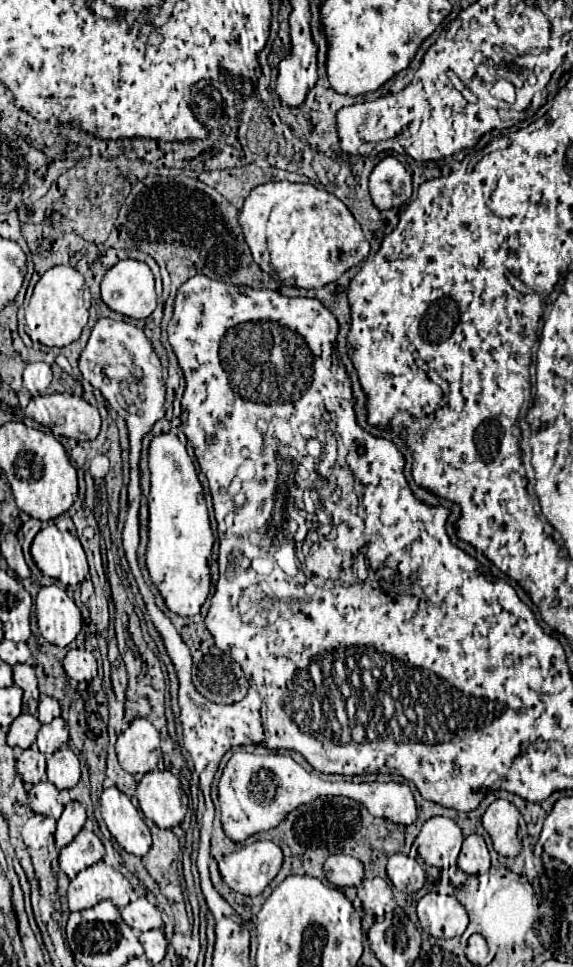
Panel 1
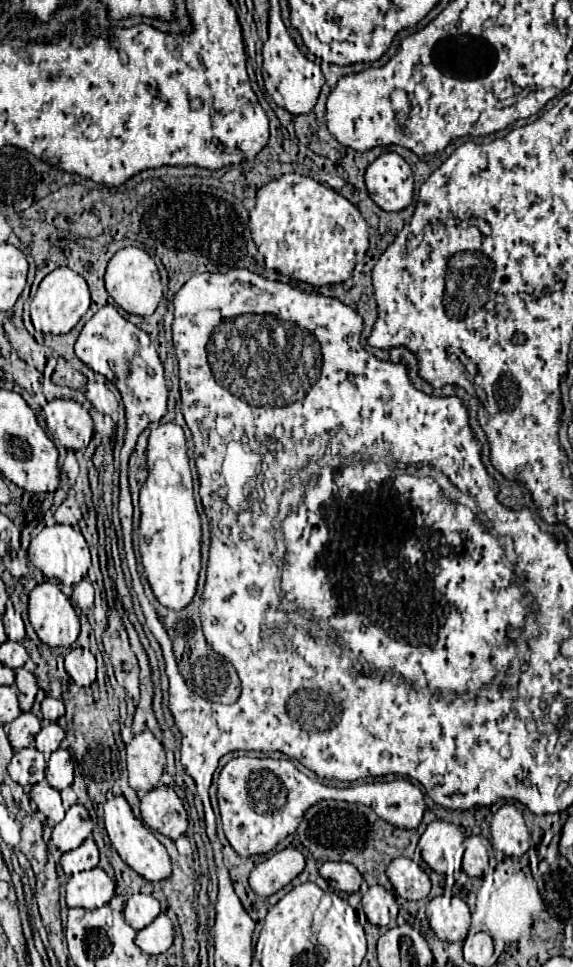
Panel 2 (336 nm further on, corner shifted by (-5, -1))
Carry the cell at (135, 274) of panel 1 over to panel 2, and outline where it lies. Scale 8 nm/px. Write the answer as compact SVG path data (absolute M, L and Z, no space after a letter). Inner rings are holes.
M122 248L120 252L116 252L108 262L104 282L106 282L108 294L116 300L116 304L122 306L126 312L138 314L138 316L154 314L164 292L156 264L142 248Z

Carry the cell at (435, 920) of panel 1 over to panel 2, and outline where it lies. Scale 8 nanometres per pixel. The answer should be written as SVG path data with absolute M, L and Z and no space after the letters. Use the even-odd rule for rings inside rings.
M434 896L426 918L434 934L444 942L464 942L470 928L470 910L458 896Z

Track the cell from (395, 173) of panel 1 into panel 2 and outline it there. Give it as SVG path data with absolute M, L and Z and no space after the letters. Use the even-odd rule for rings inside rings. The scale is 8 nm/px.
M394 152L378 156L366 170L370 198L386 212L398 212L412 204L414 176L404 158Z

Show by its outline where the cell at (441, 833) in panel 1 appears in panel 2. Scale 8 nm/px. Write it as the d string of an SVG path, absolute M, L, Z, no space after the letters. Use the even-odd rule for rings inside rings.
M434 820L428 824L426 832L420 838L422 858L434 872L445 874L445 880L448 870L452 870L452 873L447 875L454 877L454 866L464 852L462 842L464 834L460 832L460 828L444 820Z

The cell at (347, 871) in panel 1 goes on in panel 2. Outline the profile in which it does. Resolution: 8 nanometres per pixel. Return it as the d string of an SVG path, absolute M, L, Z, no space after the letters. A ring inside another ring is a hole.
M324 862L318 872L334 890L348 892L348 894L354 894L360 890L362 874L356 870L356 866L348 862Z

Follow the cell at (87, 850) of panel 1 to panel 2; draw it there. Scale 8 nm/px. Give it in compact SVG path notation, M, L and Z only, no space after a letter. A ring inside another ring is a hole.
M88 836L78 848L66 852L66 854L60 858L60 864L62 864L66 876L78 874L78 872L82 872L82 870L92 870L92 868L96 868L96 864L98 864L98 846L96 846L94 838Z

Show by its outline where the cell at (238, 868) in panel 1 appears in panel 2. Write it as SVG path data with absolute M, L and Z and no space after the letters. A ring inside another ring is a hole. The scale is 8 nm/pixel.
M284 848L264 862L260 862L250 872L250 888L258 896L272 896L278 890L282 890L286 884L290 884L300 872L304 870L304 856L298 850Z

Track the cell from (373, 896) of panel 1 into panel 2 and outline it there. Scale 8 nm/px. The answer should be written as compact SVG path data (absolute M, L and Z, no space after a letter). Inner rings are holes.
M380 885L370 887L362 895L361 904L368 921L378 926L394 923L399 911L394 894Z

